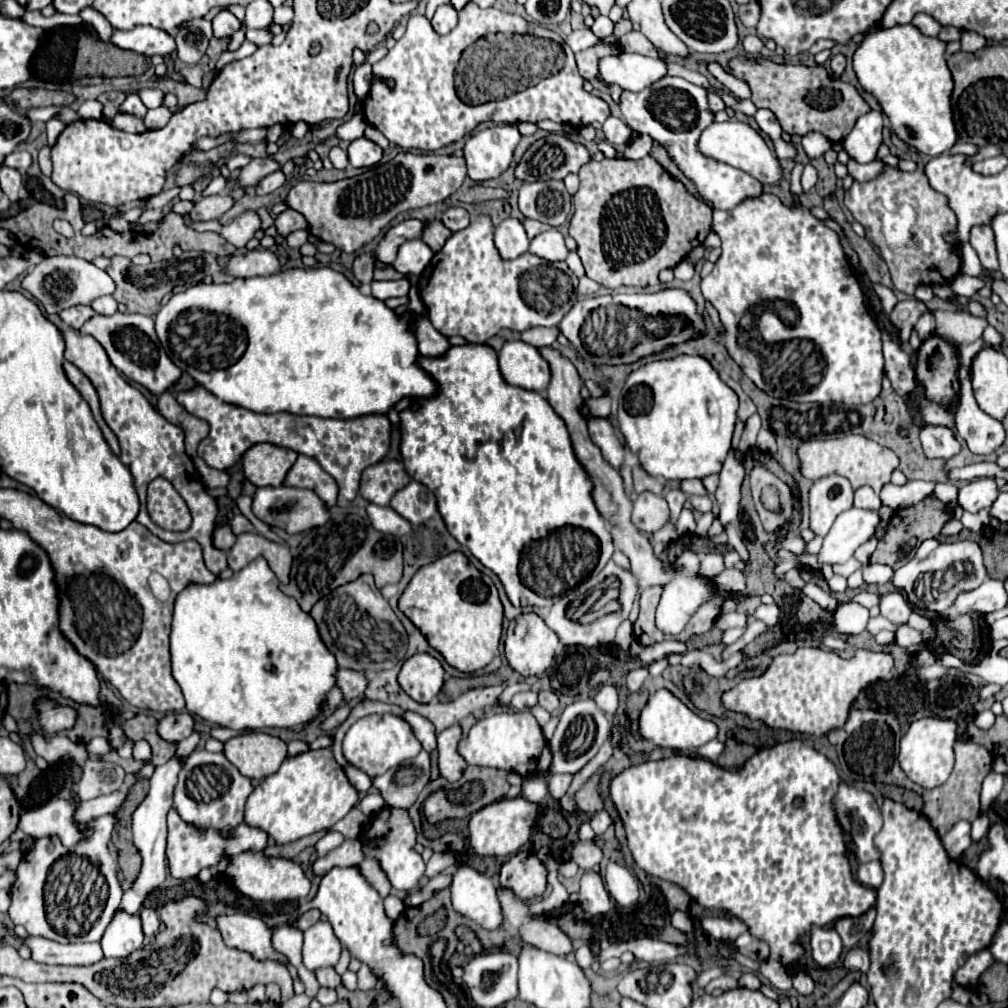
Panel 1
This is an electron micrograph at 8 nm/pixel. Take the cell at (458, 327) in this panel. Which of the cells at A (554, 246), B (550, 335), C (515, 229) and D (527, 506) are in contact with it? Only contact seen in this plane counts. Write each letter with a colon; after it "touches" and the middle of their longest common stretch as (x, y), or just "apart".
A: touches (545, 258)
B: touches (539, 325)
C: touches (498, 249)
D: touches (476, 343)

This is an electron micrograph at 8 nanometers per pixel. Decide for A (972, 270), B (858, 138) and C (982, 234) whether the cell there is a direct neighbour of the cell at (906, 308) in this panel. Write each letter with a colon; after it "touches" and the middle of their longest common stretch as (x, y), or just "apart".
A: apart
B: apart
C: apart

